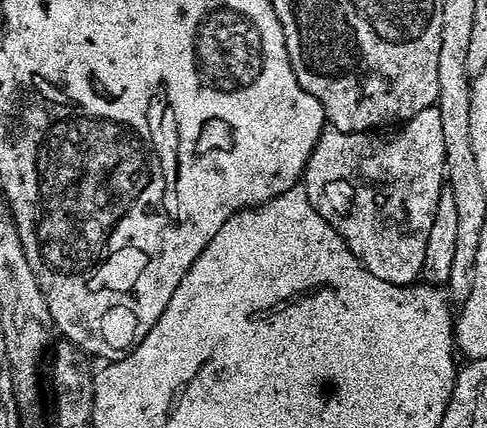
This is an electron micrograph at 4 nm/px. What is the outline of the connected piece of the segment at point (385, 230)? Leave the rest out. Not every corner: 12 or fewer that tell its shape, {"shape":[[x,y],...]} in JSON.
{"shape":[[437,104],[323,129],[301,184],[376,279],[413,285],[445,176]]}

